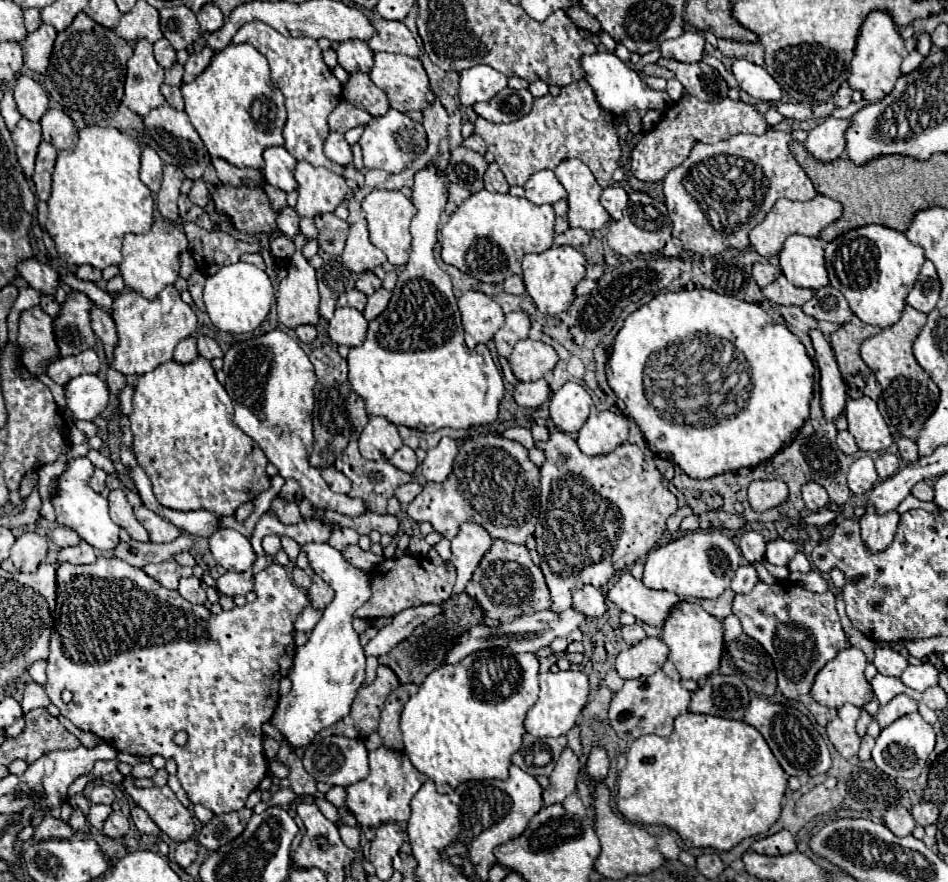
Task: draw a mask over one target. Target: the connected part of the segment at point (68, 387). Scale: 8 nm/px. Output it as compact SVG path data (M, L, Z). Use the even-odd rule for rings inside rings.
M83 374L65 384L67 408L79 420L97 418L109 404L109 390L95 374Z

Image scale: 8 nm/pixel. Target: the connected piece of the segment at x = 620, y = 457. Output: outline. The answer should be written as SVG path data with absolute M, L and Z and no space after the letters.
M551 428L549 440L535 442L535 448L539 448L547 458L539 468L541 512L535 530L537 552L541 556L541 572L545 574L545 582L553 596L551 608L563 612L563 608L571 608L573 604L571 588L579 588L579 584L605 586L615 574L645 556L665 532L665 520L677 510L677 498L663 484L653 458L635 444L625 442L609 454L585 456L569 434Z

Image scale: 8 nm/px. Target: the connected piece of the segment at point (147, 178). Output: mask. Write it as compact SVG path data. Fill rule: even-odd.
M143 148L143 154L141 154L141 182L153 194L157 194L159 186L161 186L161 168L163 168L163 162L157 156L157 152L153 148Z

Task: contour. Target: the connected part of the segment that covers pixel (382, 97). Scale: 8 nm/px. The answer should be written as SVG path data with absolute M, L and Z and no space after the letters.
M355 72L349 76L347 84L343 86L341 98L349 104L353 104L355 108L361 108L365 112L369 112L371 116L385 116L389 110L389 100L387 94L377 88L371 78L363 72Z

